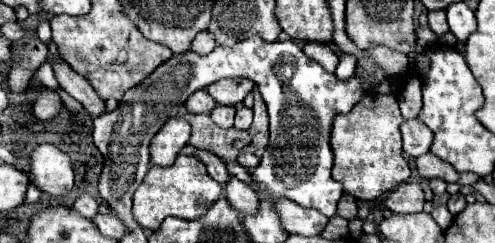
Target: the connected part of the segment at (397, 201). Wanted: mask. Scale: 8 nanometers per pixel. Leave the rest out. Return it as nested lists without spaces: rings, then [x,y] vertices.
[[[406,182],[402,186],[398,186],[388,200],[384,202],[392,212],[398,214],[412,214],[412,212],[422,212],[424,206],[424,192],[420,188],[420,184],[416,182]]]

